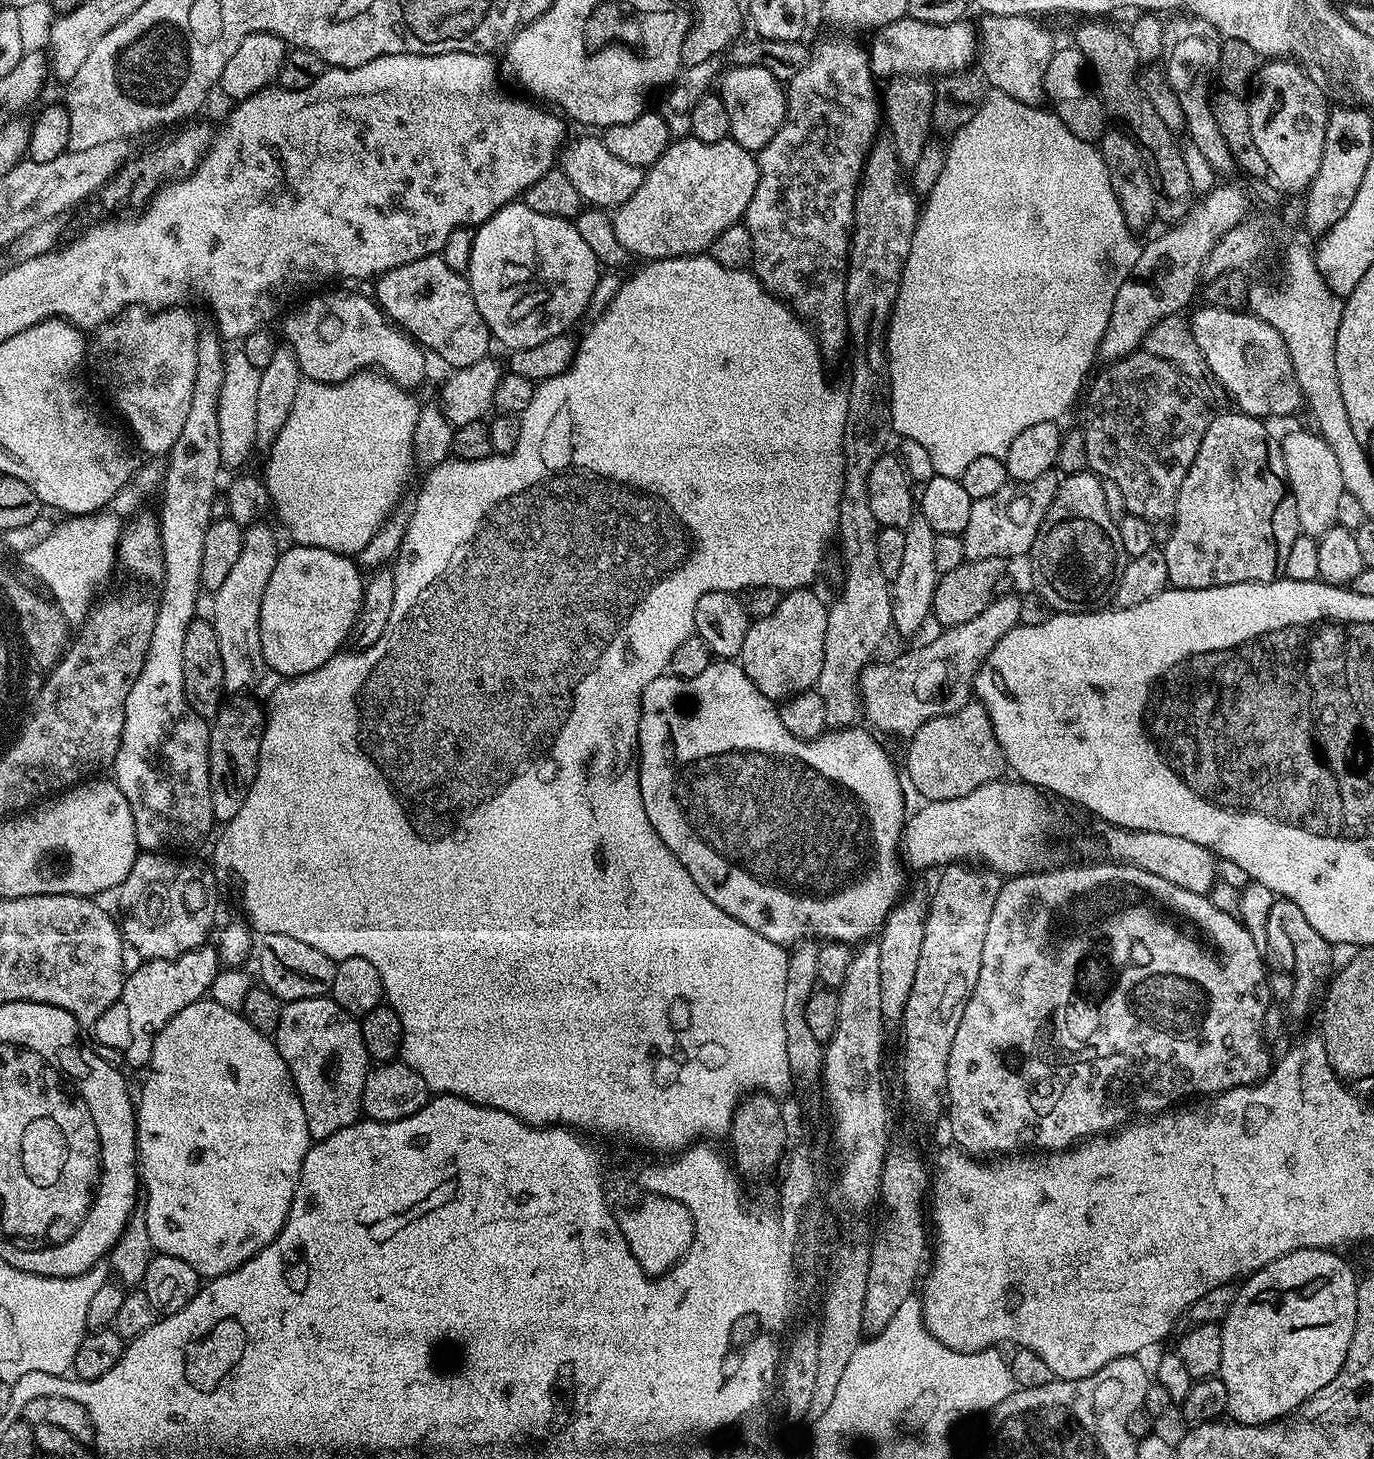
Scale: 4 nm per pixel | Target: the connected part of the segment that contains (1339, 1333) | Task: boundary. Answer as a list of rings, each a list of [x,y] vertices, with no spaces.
[[[1301,1246],[1251,1273],[1241,1283],[1245,1284],[1239,1285],[1233,1304],[1220,1324],[1222,1362],[1218,1373],[1226,1386],[1228,1412],[1235,1423],[1268,1424],[1279,1420],[1322,1390],[1322,1386],[1338,1374],[1350,1350],[1356,1325],[1358,1276],[1336,1252],[1339,1251],[1327,1247]]]

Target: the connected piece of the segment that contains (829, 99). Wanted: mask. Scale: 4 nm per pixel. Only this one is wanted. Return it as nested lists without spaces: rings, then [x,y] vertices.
[[[824,40],[821,44],[811,45],[810,55],[808,60],[802,67],[798,70],[796,74],[792,77],[791,80],[787,81],[786,84],[786,99],[788,101],[788,109],[786,110],[786,114],[784,115],[784,125],[778,130],[778,134],[774,134],[774,138],[770,138],[770,142],[765,148],[761,148],[758,155],[756,156],[756,165],[760,168],[760,177],[758,178],[758,186],[754,190],[754,198],[750,198],[750,206],[746,211],[744,211],[743,223],[750,230],[750,239],[754,242],[753,254],[752,254],[752,262],[750,265],[751,271],[754,273],[757,280],[760,281],[762,287],[771,292],[773,296],[776,297],[777,300],[784,301],[785,304],[788,305],[789,308],[792,309],[793,312],[796,313],[797,316],[800,317],[801,320],[804,321],[805,324],[808,325],[811,333],[816,338],[817,344],[820,346],[820,351],[823,353],[825,357],[831,358],[831,356],[836,356],[840,351],[843,350],[844,347],[846,349],[849,347],[850,339],[848,332],[848,322],[847,322],[847,308],[846,308],[846,282],[847,282],[847,274],[848,274],[848,253],[849,248],[852,245],[852,229],[856,222],[856,191],[860,188],[860,178],[864,175],[864,162],[868,159],[868,149],[872,147],[873,144],[876,143],[878,139],[878,133],[876,131],[881,131],[882,128],[882,100],[878,95],[878,88],[876,92],[876,82],[878,82],[877,77],[874,75],[873,70],[871,68],[871,62],[869,60],[869,53],[865,51],[863,48],[860,49],[856,44],[847,44],[844,40]]]

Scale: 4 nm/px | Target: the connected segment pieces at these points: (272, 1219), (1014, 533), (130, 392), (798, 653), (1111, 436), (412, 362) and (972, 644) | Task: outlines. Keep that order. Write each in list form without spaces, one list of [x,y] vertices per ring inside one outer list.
[[[211,998],[195,1000],[190,1006],[186,1006],[182,1010],[178,1010],[178,1014],[174,1014],[174,1018],[170,1018],[170,1022],[166,1022],[166,1026],[157,1034],[156,1041],[152,1047],[152,1059],[150,1061],[150,1069],[152,1073],[148,1076],[148,1081],[144,1084],[140,1096],[138,1092],[138,1107],[136,1108],[136,1143],[138,1145],[138,1156],[142,1161],[142,1188],[148,1191],[148,1201],[143,1201],[142,1209],[145,1214],[146,1226],[149,1230],[149,1236],[152,1239],[152,1247],[157,1253],[173,1256],[174,1258],[182,1258],[182,1262],[190,1262],[190,1266],[194,1266],[194,1270],[201,1278],[215,1278],[217,1276],[225,1276],[228,1272],[232,1272],[236,1268],[241,1268],[251,1258],[264,1249],[264,1247],[279,1236],[280,1231],[284,1228],[284,1223],[288,1220],[288,1211],[292,1205],[292,1199],[296,1193],[296,1183],[300,1180],[302,1174],[302,1162],[306,1158],[308,1149],[312,1147],[314,1141],[308,1132],[306,1126],[306,1110],[302,1110],[302,1102],[296,1093],[296,1087],[292,1081],[290,1070],[286,1066],[286,1062],[282,1058],[282,1054],[278,1054],[275,1043],[265,1033],[254,1030],[254,1026],[250,1026],[250,1022],[246,1022],[246,1018],[239,1011],[227,1009],[226,1006],[219,1005],[218,1002]]]
[[[1055,471],[1042,474],[1033,480],[1010,482],[998,490],[998,494],[990,494],[990,498],[974,500],[970,506],[970,522],[966,522],[964,537],[964,559],[994,558],[1002,556],[1013,558],[1031,553],[1040,523],[1048,508],[1056,497],[1058,476]]]
[[[173,306],[163,310],[153,310],[148,320],[140,320],[140,308],[127,308],[114,321],[101,325],[96,330],[96,354],[104,362],[105,371],[116,385],[117,399],[128,412],[129,419],[136,425],[139,448],[149,456],[163,457],[178,442],[186,414],[190,414],[190,398],[194,394],[194,374],[198,366],[196,320],[187,312],[187,307]]]
[[[811,587],[785,591],[777,599],[776,608],[770,615],[749,623],[738,663],[746,678],[754,682],[756,689],[767,700],[783,702],[799,692],[815,689],[822,671],[828,608],[812,591]]]
[[[1147,350],[1132,352],[1105,368],[1096,380],[1094,378],[1091,381],[1090,410],[1082,430],[1086,438],[1089,469],[1101,479],[1116,483],[1122,493],[1124,509],[1129,515],[1140,517],[1153,525],[1153,534],[1162,534],[1156,525],[1163,523],[1167,516],[1175,515],[1181,484],[1208,428],[1208,406],[1175,365]]]
[[[324,292],[321,296],[316,296],[313,300],[308,300],[288,321],[284,324],[284,336],[288,341],[286,341],[287,347],[290,349],[292,356],[296,359],[296,364],[300,368],[301,377],[307,378],[309,381],[318,384],[341,384],[342,381],[348,380],[352,376],[356,375],[358,372],[363,372],[365,370],[376,369],[379,370],[383,375],[387,376],[389,380],[396,381],[401,388],[405,390],[415,389],[415,384],[420,384],[424,380],[424,356],[426,357],[426,352],[421,345],[417,344],[411,336],[405,334],[399,327],[393,326],[386,319],[384,312],[380,310],[375,299],[363,296],[360,292]]]
[[[1003,593],[988,602],[978,616],[943,629],[940,636],[896,657],[893,662],[871,663],[859,675],[856,685],[859,699],[865,709],[867,706],[874,712],[874,720],[882,731],[910,738],[928,720],[948,716],[964,706],[970,694],[969,678],[1001,638],[1019,624],[1020,596]]]

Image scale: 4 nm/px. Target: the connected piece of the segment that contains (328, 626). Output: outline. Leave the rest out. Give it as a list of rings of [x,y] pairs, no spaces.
[[[291,546],[281,551],[278,562],[274,566],[274,574],[270,574],[270,582],[266,582],[266,592],[262,594],[262,610],[260,611],[260,637],[262,638],[262,654],[264,663],[269,669],[281,672],[281,677],[295,678],[313,672],[315,668],[323,668],[328,660],[352,635],[356,617],[364,601],[365,577],[360,577],[351,555],[343,552],[331,552],[325,548],[306,548]]]

